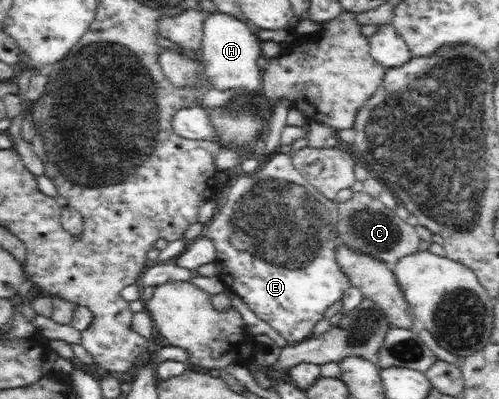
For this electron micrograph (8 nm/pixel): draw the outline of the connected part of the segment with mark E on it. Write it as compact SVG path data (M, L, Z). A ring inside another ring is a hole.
M285 154L272 155L261 170L251 174L239 172L229 181L223 197L202 234L213 243L219 280L285 340L294 343L313 337L312 328L323 320L325 310L353 285L337 261L341 245L336 238L337 228L341 228L339 206L313 187Z

